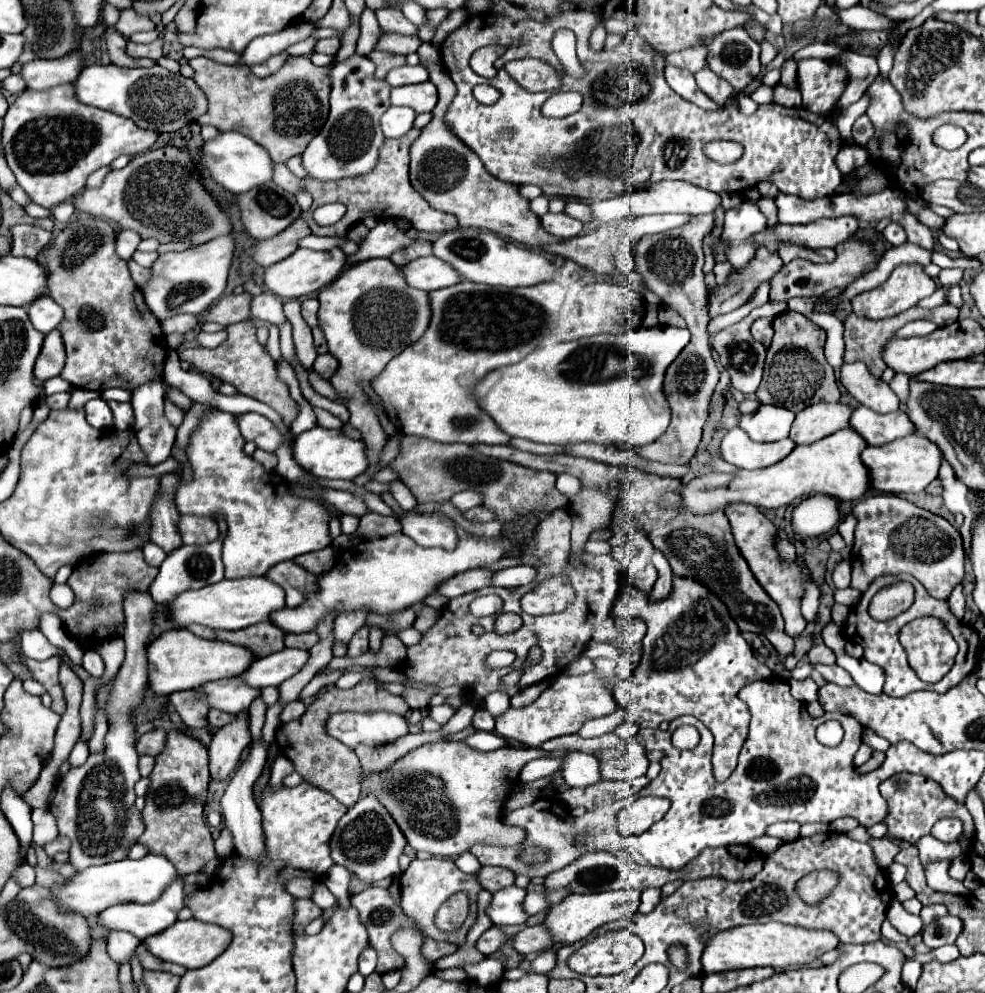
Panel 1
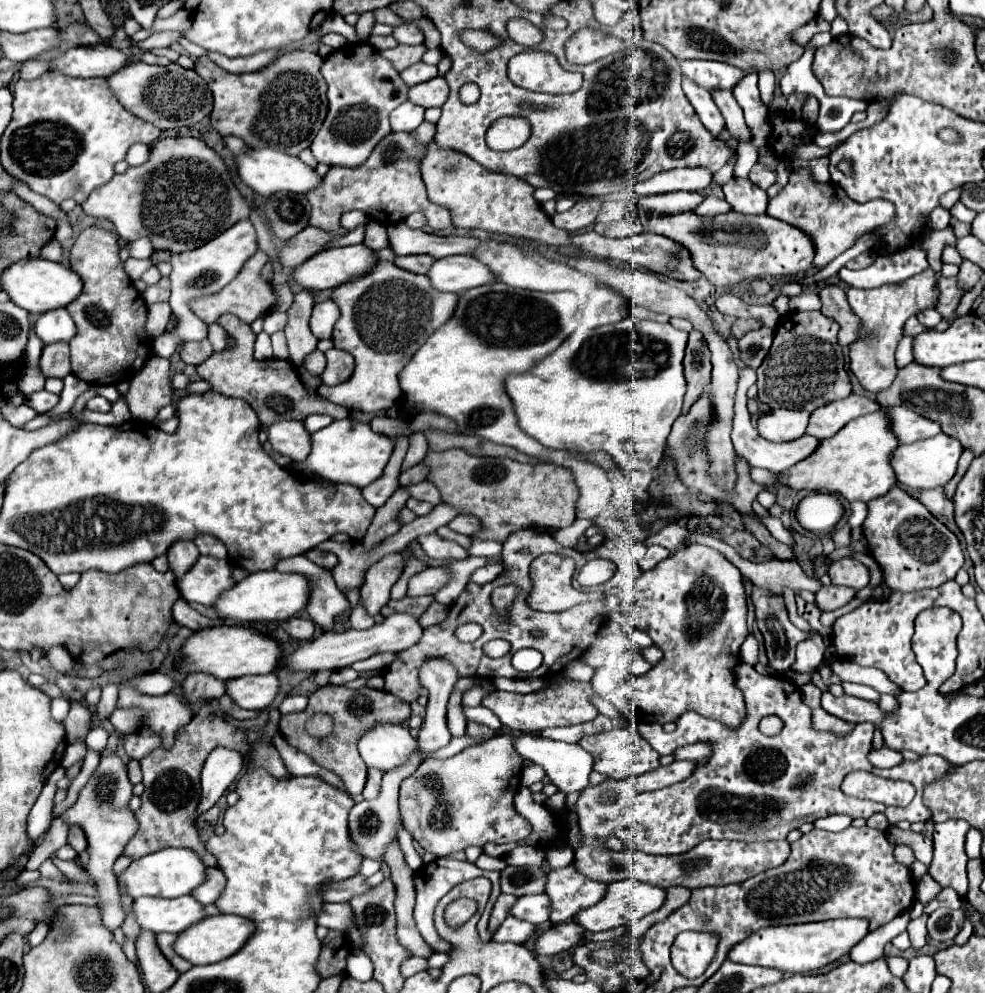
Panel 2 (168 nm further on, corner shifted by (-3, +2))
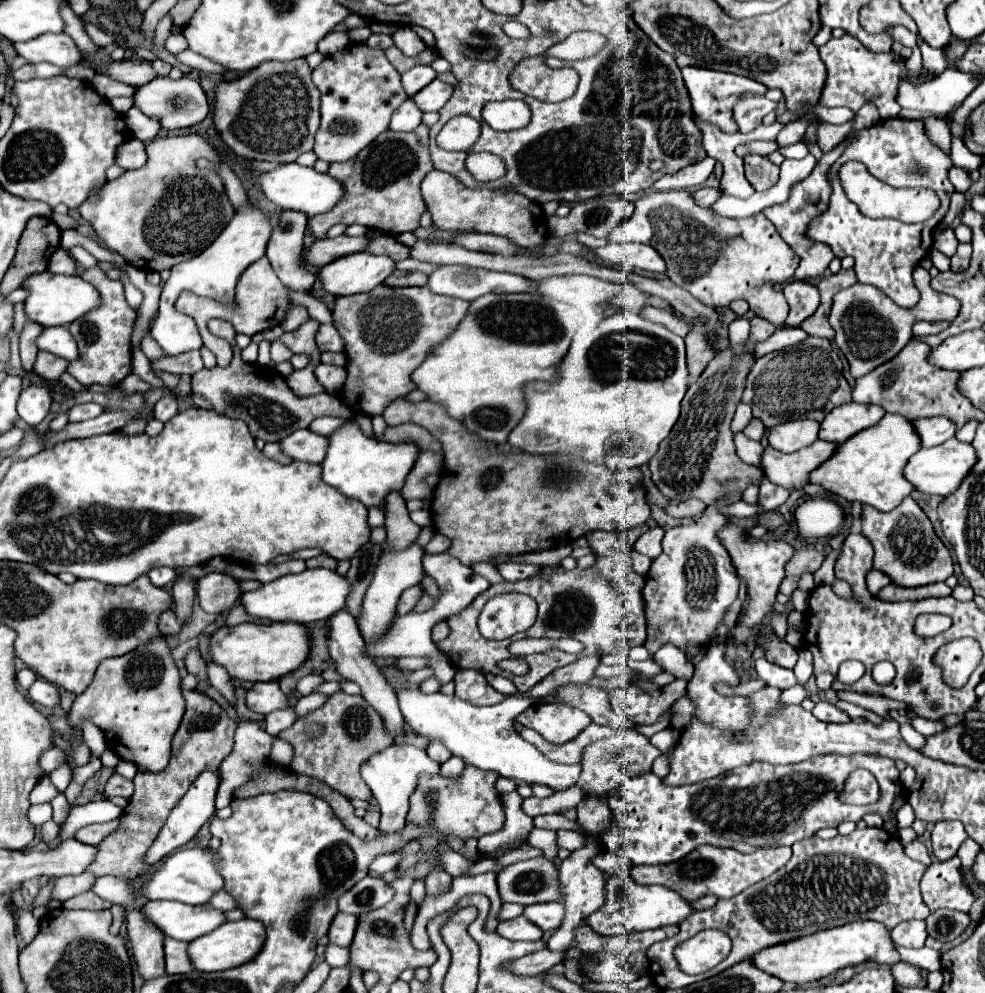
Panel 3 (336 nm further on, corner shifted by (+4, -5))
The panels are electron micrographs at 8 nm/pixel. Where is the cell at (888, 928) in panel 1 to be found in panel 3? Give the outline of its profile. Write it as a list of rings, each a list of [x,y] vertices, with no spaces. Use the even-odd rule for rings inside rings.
[[[897,946],[897,952],[901,954],[903,960],[911,962],[911,964],[919,964],[921,968],[925,970],[939,970],[941,964],[939,964],[939,952],[931,950],[931,948],[921,948],[921,950],[909,950],[909,948],[901,948]]]

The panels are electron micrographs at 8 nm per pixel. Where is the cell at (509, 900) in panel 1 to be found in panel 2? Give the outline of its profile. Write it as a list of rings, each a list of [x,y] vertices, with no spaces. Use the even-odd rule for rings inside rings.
[[[526,895],[520,897],[510,911],[514,917],[530,921],[534,925],[540,925],[550,919],[550,897],[548,895]]]

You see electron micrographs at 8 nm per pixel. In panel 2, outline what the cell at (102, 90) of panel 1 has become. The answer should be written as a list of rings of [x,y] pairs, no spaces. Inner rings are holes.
[[[136,61],[114,73],[114,77],[108,77],[108,85],[114,89],[118,101],[130,109],[130,113],[150,121],[158,129],[180,129],[194,125],[212,111],[212,93],[206,81],[194,69],[182,69],[176,63],[160,67]]]

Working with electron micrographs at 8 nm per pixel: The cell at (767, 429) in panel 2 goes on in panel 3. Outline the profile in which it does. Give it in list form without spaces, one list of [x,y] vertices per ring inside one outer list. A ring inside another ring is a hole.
[[[793,420],[785,424],[777,424],[775,428],[767,430],[767,442],[769,446],[783,450],[783,452],[795,452],[801,450],[817,440],[819,422],[815,420]]]

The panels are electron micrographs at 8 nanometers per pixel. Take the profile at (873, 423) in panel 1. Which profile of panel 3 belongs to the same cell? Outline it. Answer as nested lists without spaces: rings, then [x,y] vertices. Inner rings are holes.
[[[935,416],[935,418],[921,418],[921,420],[915,420],[911,422],[915,432],[919,434],[921,438],[921,448],[933,448],[933,446],[939,446],[943,444],[945,440],[953,438],[957,428],[955,424],[949,420],[949,418],[943,418],[943,416]]]

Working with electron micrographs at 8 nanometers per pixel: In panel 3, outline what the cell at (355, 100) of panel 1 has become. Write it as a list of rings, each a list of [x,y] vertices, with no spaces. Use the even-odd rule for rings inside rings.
[[[349,44],[345,50],[325,56],[313,70],[313,84],[321,92],[321,126],[315,134],[313,152],[319,160],[329,164],[353,160],[389,128],[393,110],[407,100],[401,76],[389,64],[383,50],[367,48],[365,44]]]

